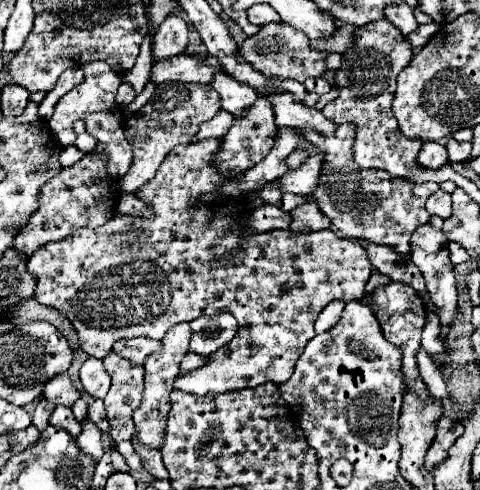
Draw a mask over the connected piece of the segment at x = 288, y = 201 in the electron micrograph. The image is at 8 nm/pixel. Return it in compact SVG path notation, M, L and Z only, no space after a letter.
M284 194L278 206L280 206L282 210L286 208L288 212L292 212L292 208L296 208L296 206L300 206L300 204L304 204L304 202L308 202L304 194Z

